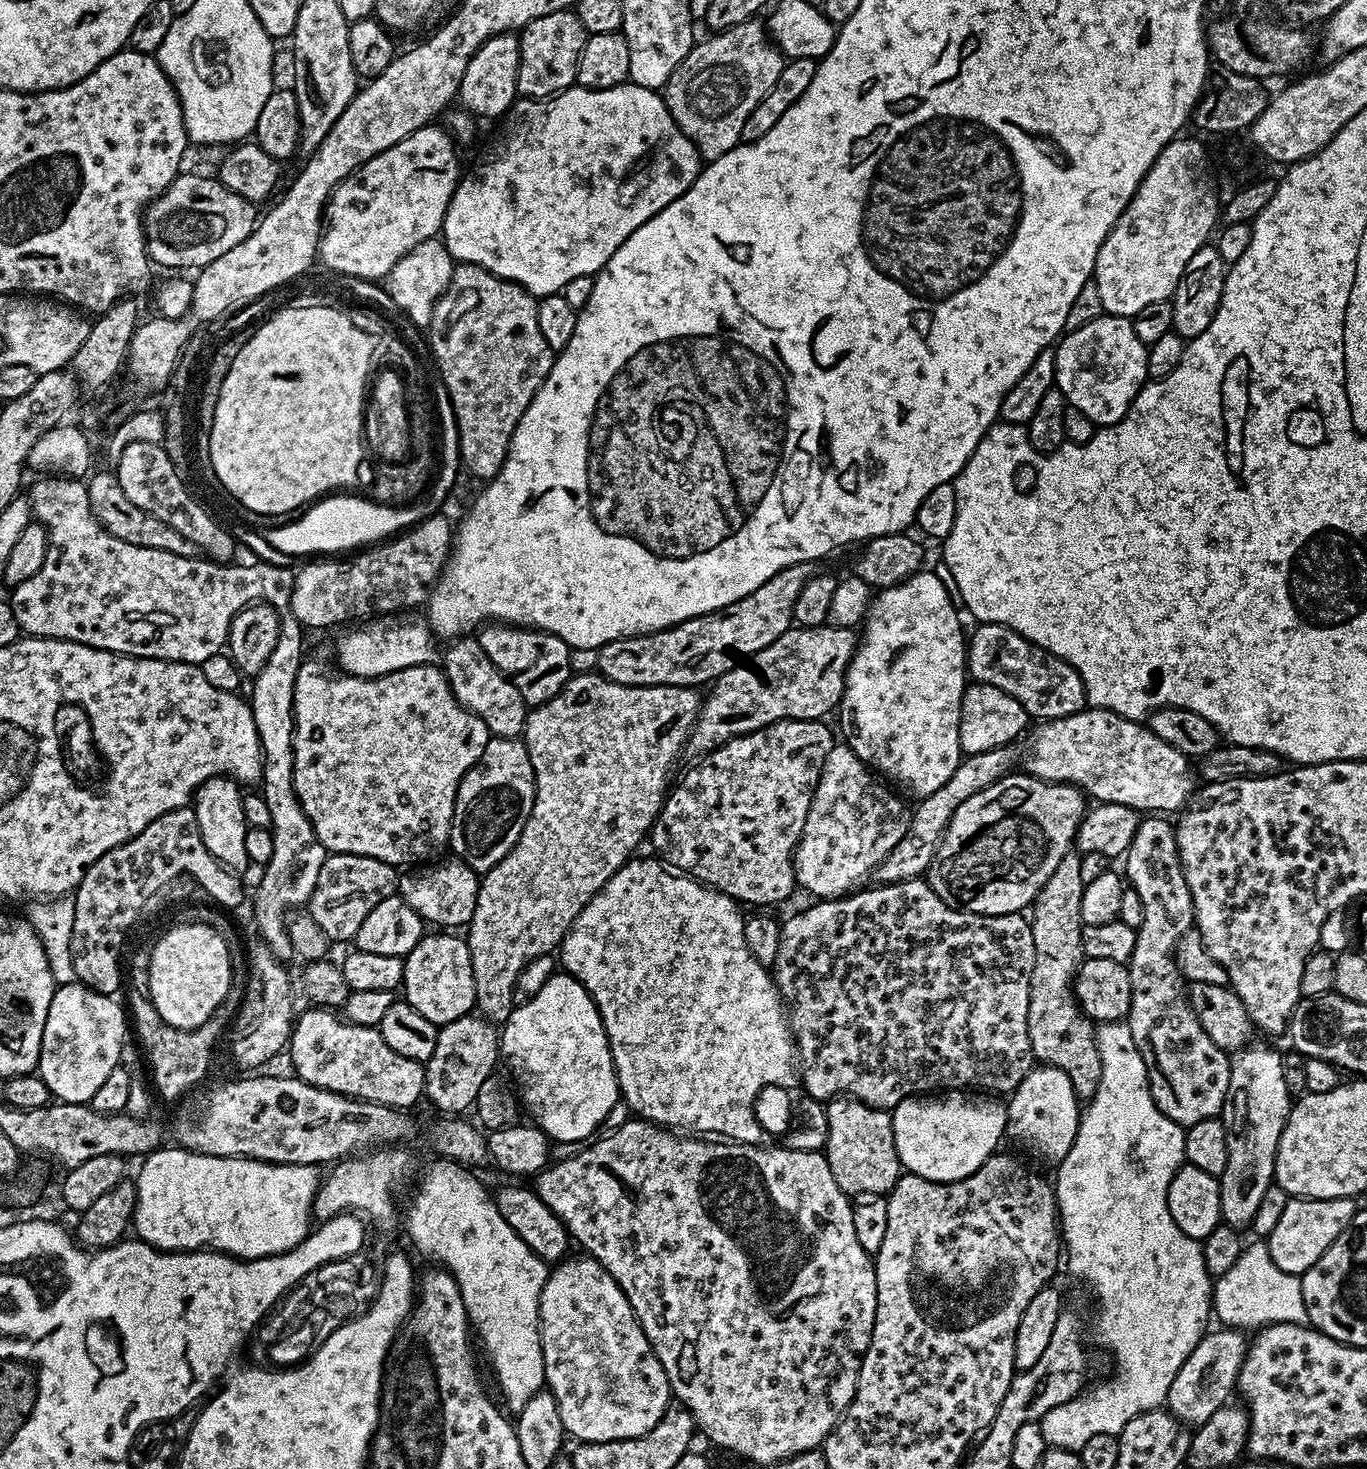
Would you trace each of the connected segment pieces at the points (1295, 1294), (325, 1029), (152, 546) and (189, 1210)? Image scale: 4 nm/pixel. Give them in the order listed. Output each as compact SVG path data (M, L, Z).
M1127 1022L1101 1023L1096 1028L1096 1045L1098 1046L1098 1054L1102 1058L1102 1078L1098 1082L1098 1090L1092 1096L1092 1099L1087 1101L1086 1107L1083 1109L1080 1118L1080 1129L1074 1138L1074 1146L1070 1146L1070 1154L1066 1154L1064 1161L1055 1169L1056 1180L1054 1179L1054 1191L1056 1194L1058 1220L1062 1225L1062 1244L1066 1249L1066 1268L1068 1264L1069 1270L1078 1279L1085 1280L1092 1287L1093 1294L1100 1299L1100 1313L1096 1316L1096 1340L1106 1351L1112 1352L1112 1360L1116 1363L1117 1372L1116 1380L1104 1380L1101 1384L1094 1385L1093 1388L1091 1385L1091 1387L1081 1392L1079 1396L1076 1396L1070 1402L1066 1402L1062 1406L1047 1412L1038 1421L1042 1434L1049 1446L1054 1448L1071 1448L1073 1450L1086 1446L1086 1441L1094 1438L1094 1434L1119 1436L1121 1430L1126 1426L1126 1422L1130 1422L1130 1418L1138 1418L1138 1414L1148 1412L1152 1408L1159 1408L1167 1401L1170 1386L1174 1382L1178 1370L1182 1370L1182 1362L1186 1362L1186 1358L1190 1358L1190 1350L1194 1350L1194 1346L1198 1346L1198 1342L1206 1334L1206 1329L1209 1327L1209 1325L1207 1326L1208 1315L1211 1314L1212 1308L1216 1311L1217 1318L1221 1320L1219 1323L1223 1327L1235 1328L1237 1330L1249 1330L1248 1328L1259 1330L1268 1324L1290 1324L1293 1323L1294 1318L1306 1317L1306 1302L1302 1298L1300 1277L1294 1274L1286 1274L1286 1270L1281 1270L1275 1264L1274 1258L1270 1258L1270 1250L1267 1243L1249 1243L1238 1254L1238 1262L1234 1262L1234 1266L1230 1266L1230 1270L1226 1270L1226 1274L1215 1277L1215 1280L1208 1275L1206 1262L1202 1258L1202 1250L1200 1249L1201 1241L1190 1238L1180 1229L1178 1222L1174 1222L1174 1218L1170 1214L1170 1206L1168 1205L1168 1187L1170 1182L1174 1178L1176 1171L1185 1163L1185 1129L1181 1125L1175 1124L1170 1118L1166 1118L1166 1114L1162 1114L1162 1110L1158 1110L1158 1106L1150 1094L1146 1062L1142 1062L1142 1054L1138 1054L1138 1046L1134 1046L1134 1034L1130 1034L1130 1026Z
M319 1006L307 1010L309 1012L295 1017L290 1037L291 1071L299 1079L334 1094L405 1110L424 1096L423 1063L394 1054L394 1050L386 1046L379 1027L351 1024L335 1011Z
M115 471L91 473L87 481L90 510L100 527L105 528L114 538L122 538L122 542L130 542L130 546L146 546L150 550L166 550L179 556L196 556L198 549L194 542L178 534L177 530L168 526L154 514L147 513L141 507L134 505L126 498L125 491L119 485Z
M161 1146L155 1152L147 1153L143 1157L144 1165L140 1173L134 1176L136 1182L136 1213L132 1215L132 1228L135 1235L161 1252L198 1252L211 1250L214 1252L226 1252L230 1256L241 1260L257 1260L263 1256L277 1256L298 1247L308 1236L310 1223L313 1221L312 1203L317 1190L322 1183L322 1172L314 1164L268 1164L264 1160L248 1160L245 1156L207 1156L201 1152L190 1152L179 1146Z

